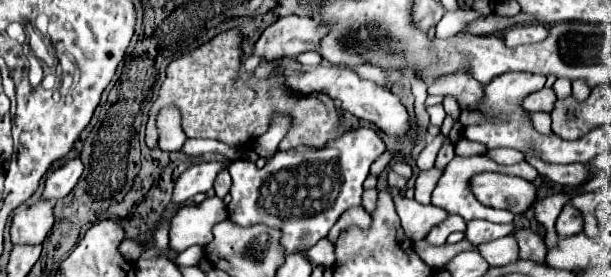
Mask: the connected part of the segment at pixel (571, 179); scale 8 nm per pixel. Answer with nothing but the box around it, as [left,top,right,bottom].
[526,157,588,185]

